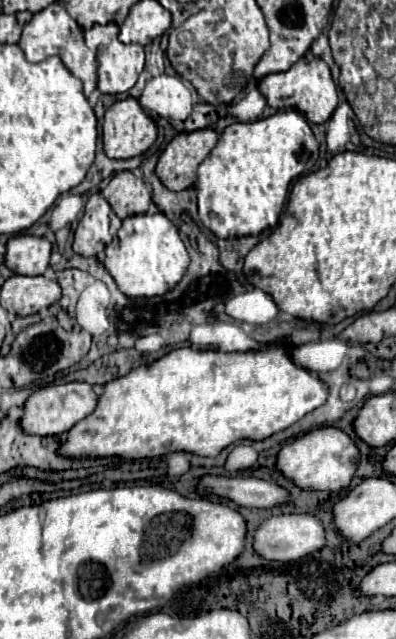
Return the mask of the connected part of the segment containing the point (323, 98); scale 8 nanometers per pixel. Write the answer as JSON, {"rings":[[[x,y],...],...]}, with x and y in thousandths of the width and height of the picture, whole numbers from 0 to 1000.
{"rings":[[[803,89],[788,95],[758,92],[727,111],[682,114],[682,117],[662,121],[652,130],[652,139],[672,152],[682,167],[692,167],[692,171],[747,171],[783,192],[823,192],[854,164],[854,146],[848,146],[848,133],[838,127],[833,108]]]}

